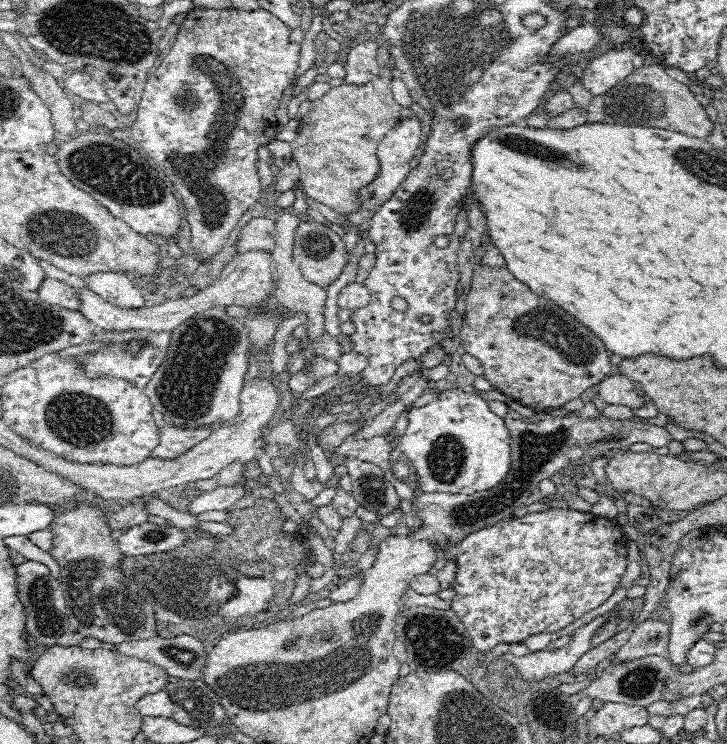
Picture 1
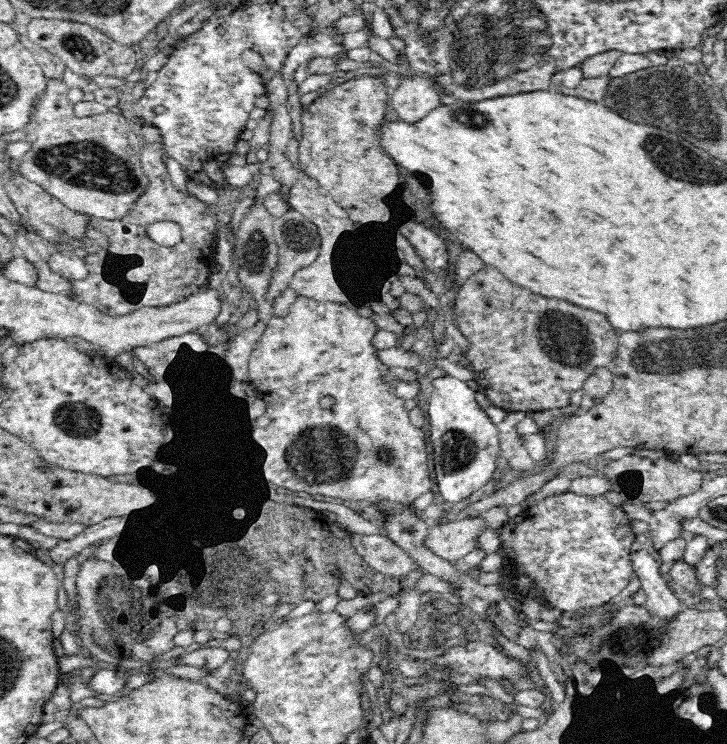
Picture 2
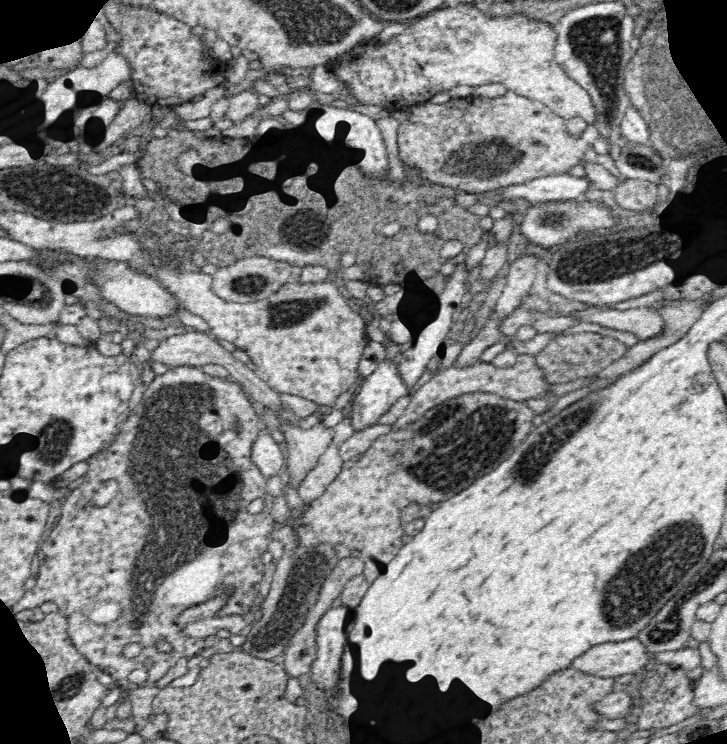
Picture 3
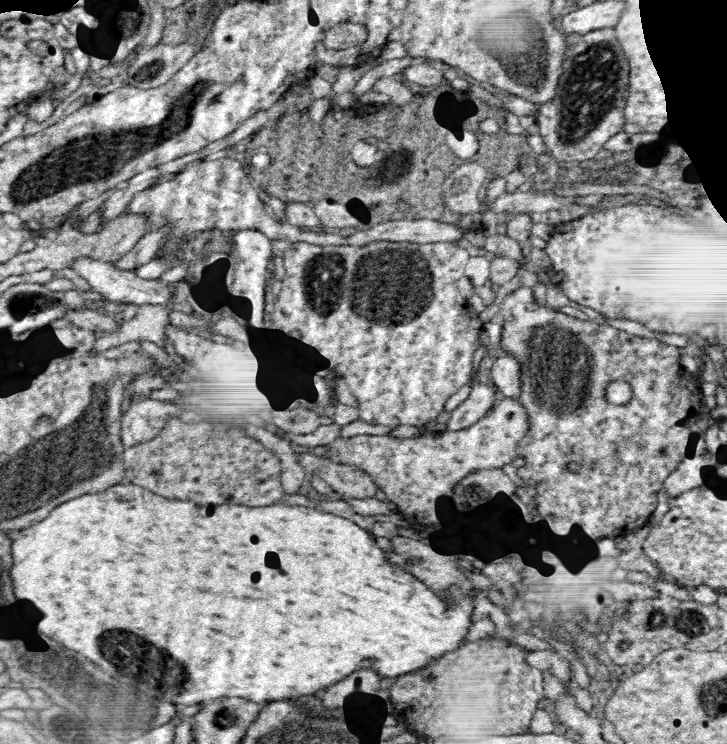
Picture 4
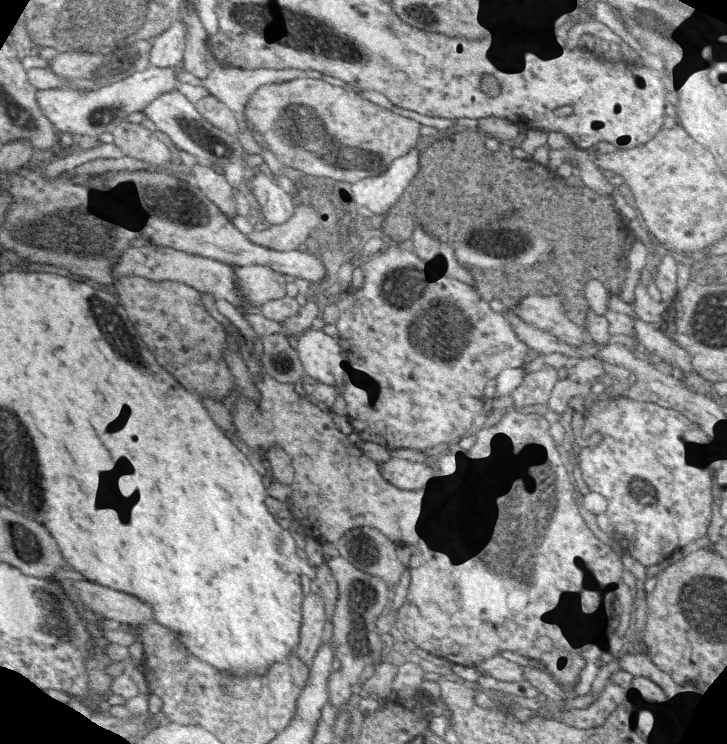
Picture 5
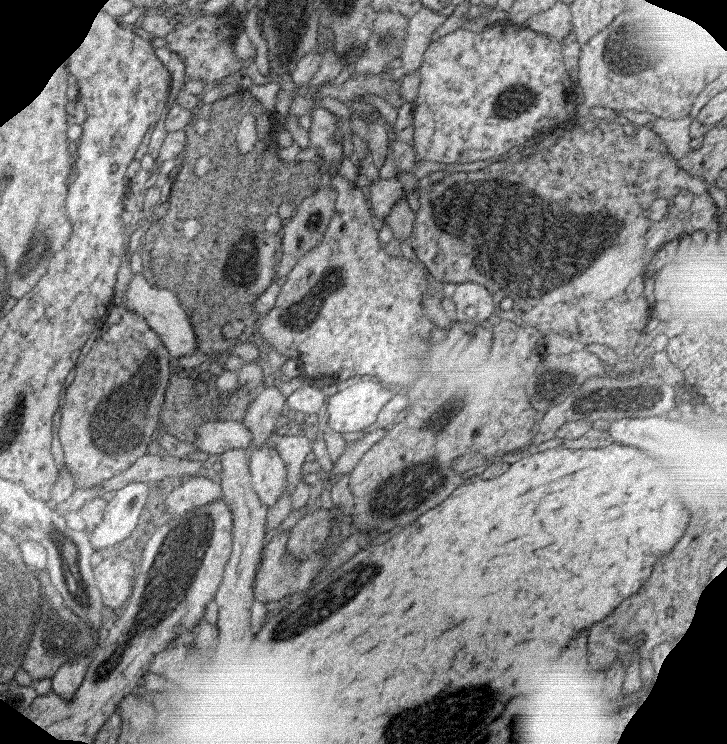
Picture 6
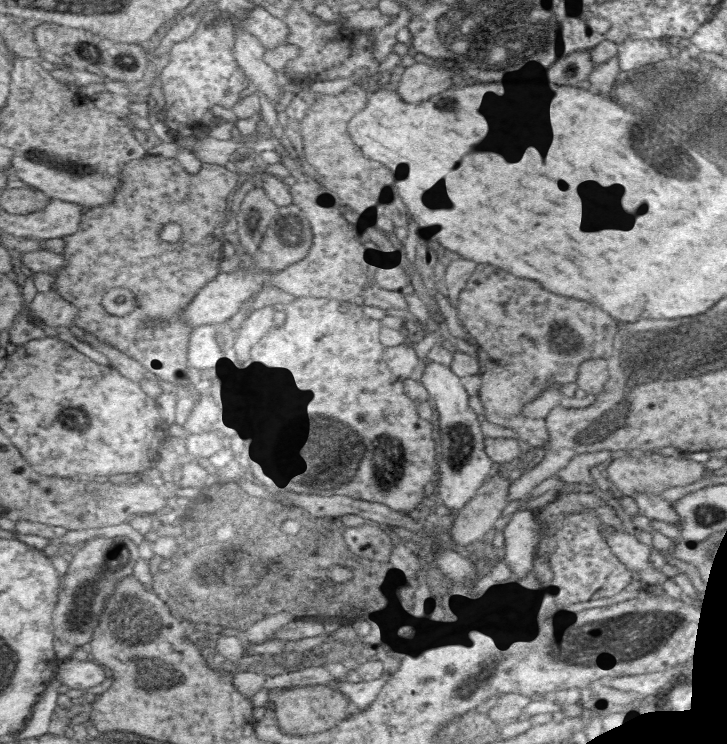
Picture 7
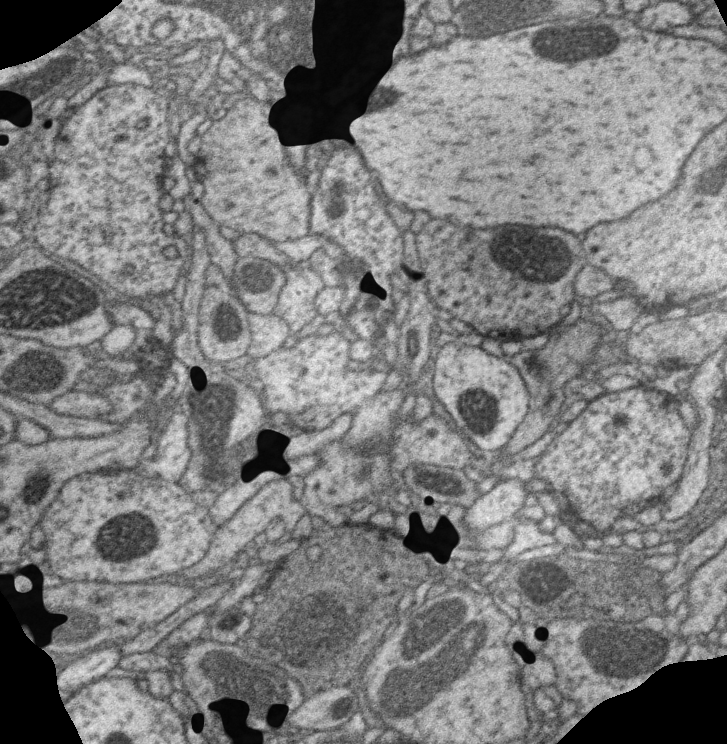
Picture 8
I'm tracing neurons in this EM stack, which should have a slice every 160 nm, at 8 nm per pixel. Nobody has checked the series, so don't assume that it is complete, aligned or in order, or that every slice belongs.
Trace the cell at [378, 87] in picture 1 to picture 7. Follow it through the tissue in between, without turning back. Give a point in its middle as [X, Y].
[367, 187]

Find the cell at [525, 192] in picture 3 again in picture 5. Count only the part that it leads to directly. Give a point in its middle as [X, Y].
[177, 117]

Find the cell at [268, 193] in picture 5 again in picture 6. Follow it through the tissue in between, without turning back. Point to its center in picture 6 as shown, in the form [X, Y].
[212, 438]

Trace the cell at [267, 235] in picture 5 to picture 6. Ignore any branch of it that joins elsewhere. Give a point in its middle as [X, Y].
[234, 598]

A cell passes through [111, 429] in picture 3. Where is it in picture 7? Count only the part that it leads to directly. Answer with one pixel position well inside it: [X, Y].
[71, 419]

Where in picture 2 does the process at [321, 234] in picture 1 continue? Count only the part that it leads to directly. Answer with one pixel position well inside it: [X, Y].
[299, 242]

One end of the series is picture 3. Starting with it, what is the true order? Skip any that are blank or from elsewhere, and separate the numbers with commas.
3, 6, 5, 4, 7, 2, 8, 1

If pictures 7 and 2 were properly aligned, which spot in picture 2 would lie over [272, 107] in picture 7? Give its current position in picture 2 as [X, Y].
[272, 107]

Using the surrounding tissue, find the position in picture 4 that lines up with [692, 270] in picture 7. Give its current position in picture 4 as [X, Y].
[64, 541]

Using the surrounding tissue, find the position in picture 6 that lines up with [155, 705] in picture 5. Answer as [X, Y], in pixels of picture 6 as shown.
[677, 609]

